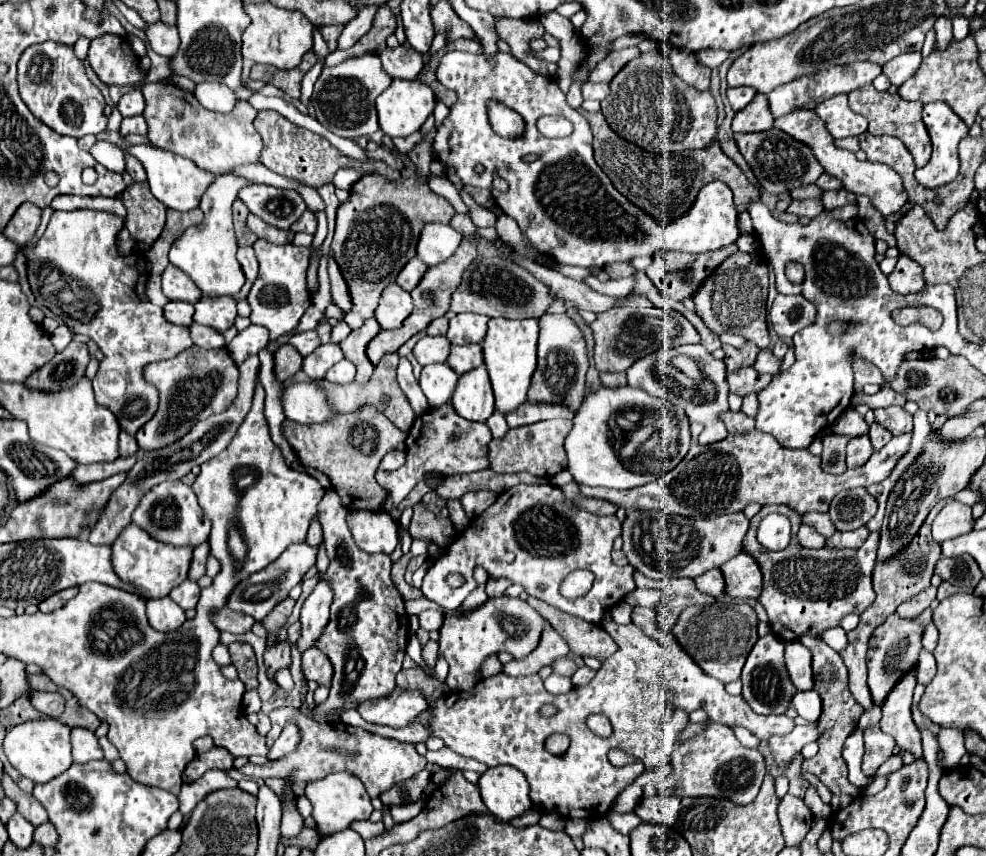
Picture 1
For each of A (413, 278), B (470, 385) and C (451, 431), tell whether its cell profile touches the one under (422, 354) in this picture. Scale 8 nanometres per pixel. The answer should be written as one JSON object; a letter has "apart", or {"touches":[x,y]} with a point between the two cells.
{"A":"apart","B":"apart","C":"apart"}

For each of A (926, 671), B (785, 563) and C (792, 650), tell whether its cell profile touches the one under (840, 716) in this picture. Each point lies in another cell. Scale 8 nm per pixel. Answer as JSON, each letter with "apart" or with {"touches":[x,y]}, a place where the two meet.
{"A":"apart","B":{"touches":[807,635]},"C":{"touches":[810,662]}}

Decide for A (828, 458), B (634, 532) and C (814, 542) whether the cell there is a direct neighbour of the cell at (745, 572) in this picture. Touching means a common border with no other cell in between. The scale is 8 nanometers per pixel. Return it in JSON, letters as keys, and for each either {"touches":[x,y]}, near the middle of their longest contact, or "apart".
{"A":"apart","B":{"touches":[731,558]},"C":"apart"}

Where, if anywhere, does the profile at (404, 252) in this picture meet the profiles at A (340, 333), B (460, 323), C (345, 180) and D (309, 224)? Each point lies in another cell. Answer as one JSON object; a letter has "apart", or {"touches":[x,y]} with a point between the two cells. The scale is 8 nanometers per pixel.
{"A":{"touches":[347,324]},"B":"apart","C":{"touches":[354,182]},"D":"apart"}

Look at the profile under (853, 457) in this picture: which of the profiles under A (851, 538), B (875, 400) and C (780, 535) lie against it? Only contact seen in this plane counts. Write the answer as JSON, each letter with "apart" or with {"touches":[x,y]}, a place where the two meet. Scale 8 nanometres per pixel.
{"A":"apart","B":"apart","C":"apart"}

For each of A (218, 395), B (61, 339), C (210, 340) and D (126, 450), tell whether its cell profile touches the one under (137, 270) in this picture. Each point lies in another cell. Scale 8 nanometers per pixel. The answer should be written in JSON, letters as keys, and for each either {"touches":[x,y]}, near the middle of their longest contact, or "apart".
{"A":{"touches":[153,385]},"B":{"touches":[68,327]},"C":{"touches":[190,336]},"D":{"touches":[127,433]}}

